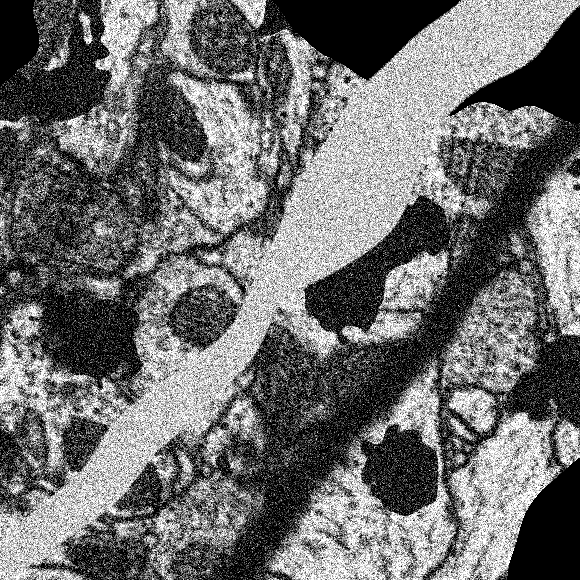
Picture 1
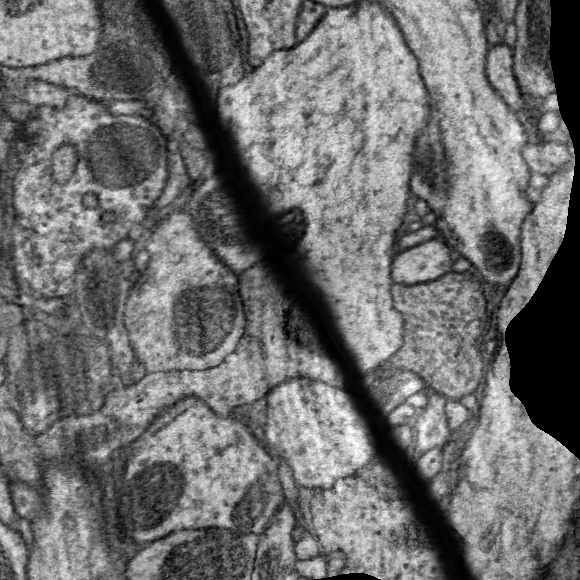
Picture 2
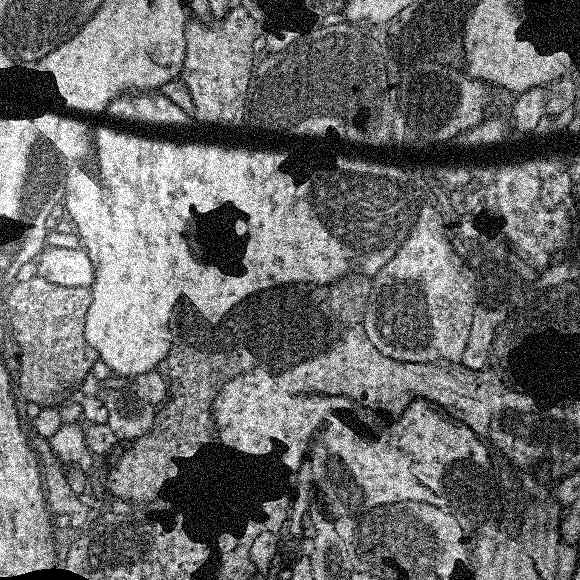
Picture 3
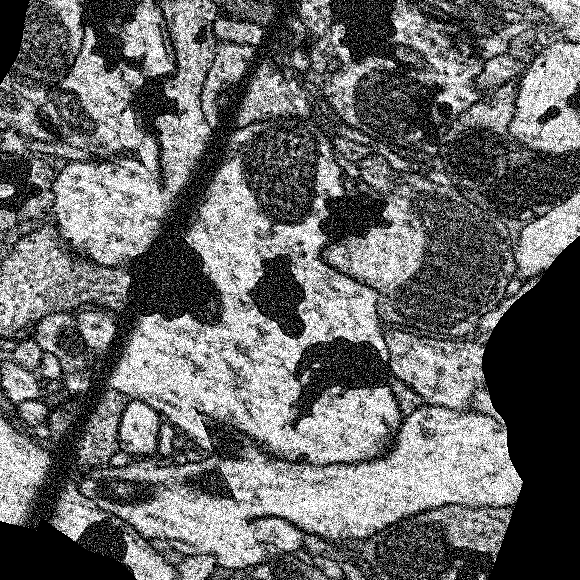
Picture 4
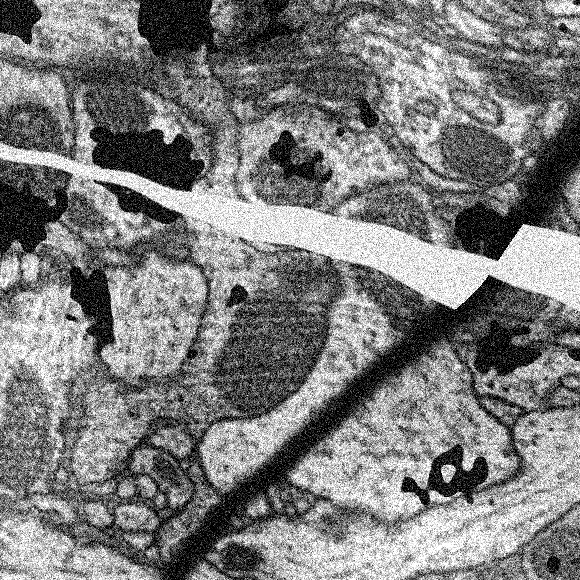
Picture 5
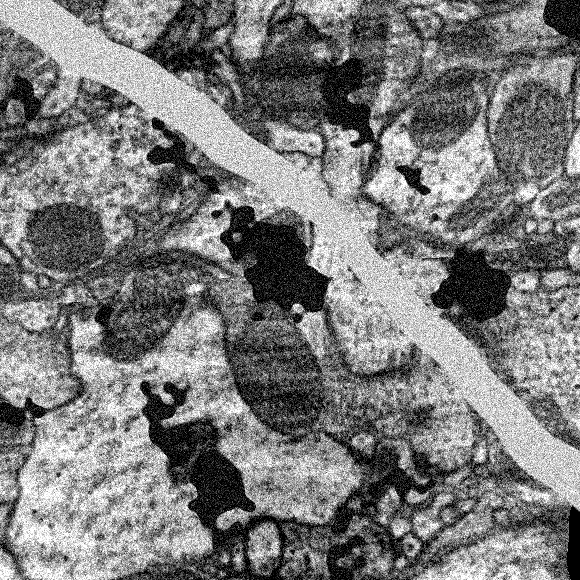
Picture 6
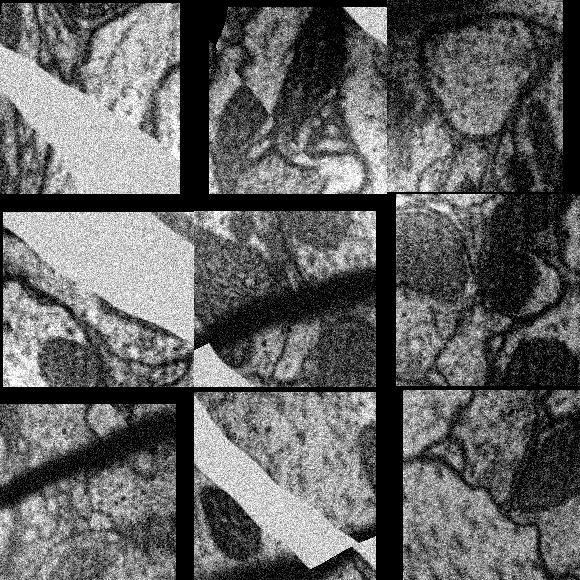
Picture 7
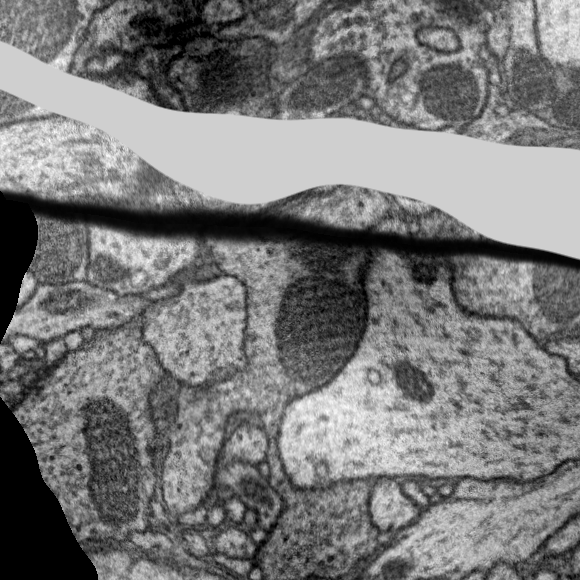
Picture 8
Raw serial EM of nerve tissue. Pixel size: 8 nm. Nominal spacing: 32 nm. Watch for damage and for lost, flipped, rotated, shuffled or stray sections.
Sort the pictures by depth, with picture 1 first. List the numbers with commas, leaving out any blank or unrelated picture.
1, 8, 5, 2, 4, 3, 6, 7

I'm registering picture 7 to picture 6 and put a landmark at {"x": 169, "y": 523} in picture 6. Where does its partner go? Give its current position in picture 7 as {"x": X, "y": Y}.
{"x": 384, "y": 81}

